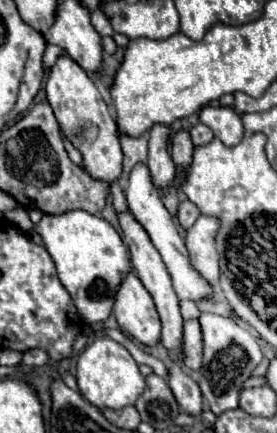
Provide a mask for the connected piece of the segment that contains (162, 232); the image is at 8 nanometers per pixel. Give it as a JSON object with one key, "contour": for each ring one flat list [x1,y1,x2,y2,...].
{"contour":[[137,164,129,176,129,186,125,190,125,196,127,196,127,204,129,204,129,210,131,214,135,216,135,220,145,228,145,232,149,234,149,240,153,242,153,246,157,248,157,252,161,254,163,262,167,264,167,270,173,278,173,288,177,292,177,296,181,300,199,300,199,298,205,298,205,296,211,296,213,294,213,288,191,268,189,264,189,254,187,254,187,248,179,236,179,230,177,226,173,224,173,218,171,214,165,210,163,202,161,202,161,196,159,196,159,190,151,184,151,178,149,178,149,170,145,164]]}

